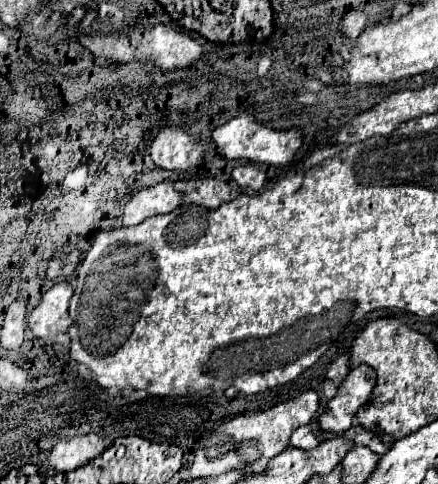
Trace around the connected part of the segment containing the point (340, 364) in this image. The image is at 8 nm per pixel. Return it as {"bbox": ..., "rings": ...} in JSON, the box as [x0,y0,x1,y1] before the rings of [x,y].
{"bbox":[325,354,349,386],"rings":[[[341,354],[337,360],[333,360],[325,372],[325,376],[333,380],[337,386],[345,380],[347,374],[349,374],[349,354]]]}

